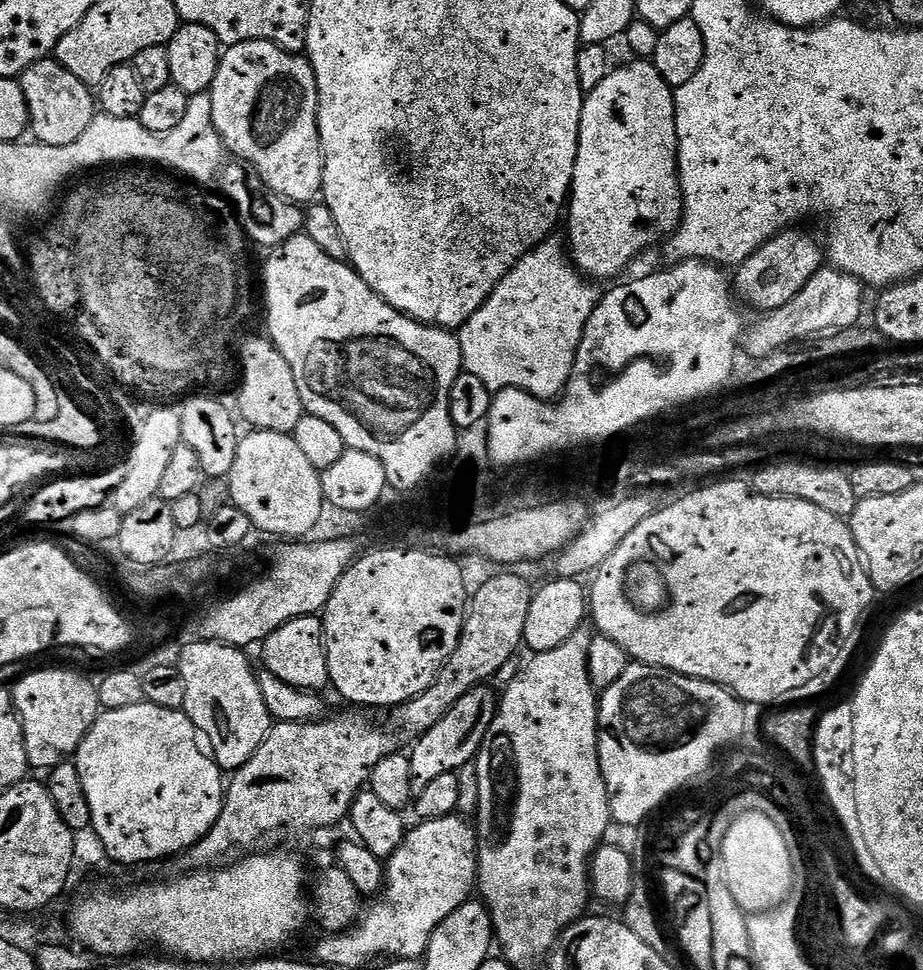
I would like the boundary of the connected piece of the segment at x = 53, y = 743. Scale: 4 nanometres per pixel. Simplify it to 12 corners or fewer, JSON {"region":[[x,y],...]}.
{"region":[[68,668],[11,685],[33,769],[69,763],[102,711]]}

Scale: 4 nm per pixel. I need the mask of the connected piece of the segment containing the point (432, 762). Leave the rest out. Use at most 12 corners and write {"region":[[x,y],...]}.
{"region":[[497,693],[462,694],[413,743],[413,797],[475,761],[498,711]]}

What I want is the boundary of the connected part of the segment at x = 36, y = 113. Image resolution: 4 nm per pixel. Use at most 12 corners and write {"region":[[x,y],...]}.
{"region":[[54,58],[19,77],[30,132],[70,146],[98,114],[89,85]]}

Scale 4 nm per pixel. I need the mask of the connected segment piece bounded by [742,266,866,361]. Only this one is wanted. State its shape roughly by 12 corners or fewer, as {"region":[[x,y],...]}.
{"region":[[825,266],[747,329],[753,361],[855,328],[865,285]]}

